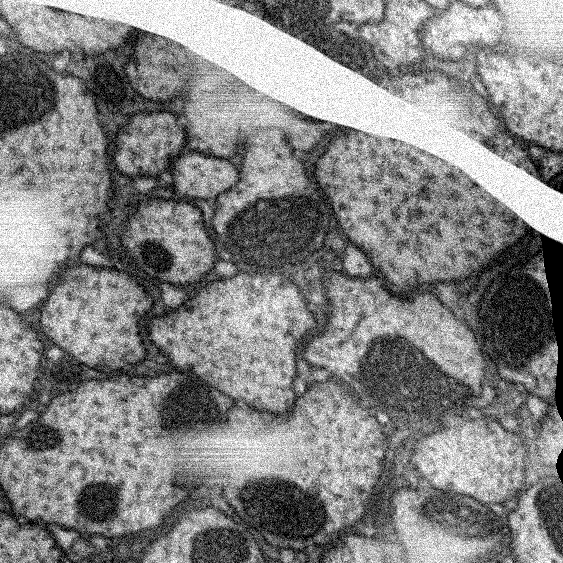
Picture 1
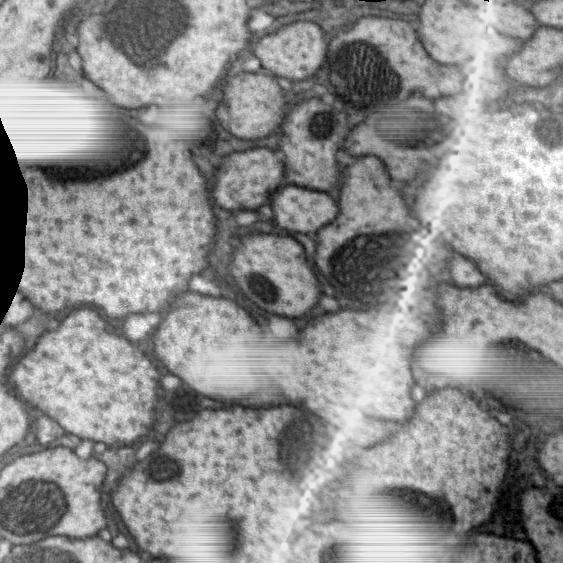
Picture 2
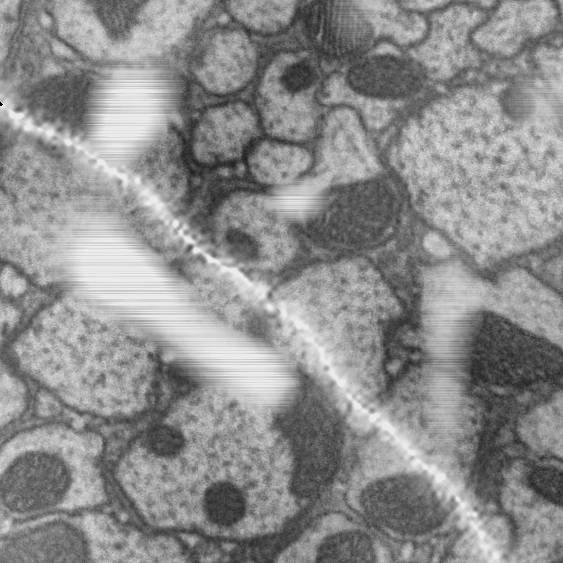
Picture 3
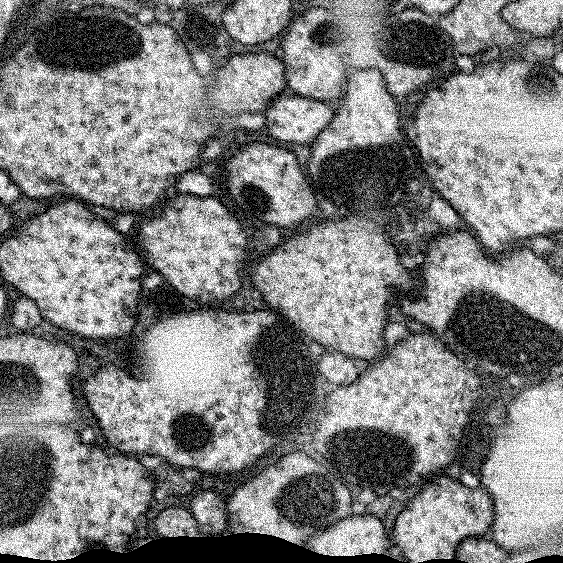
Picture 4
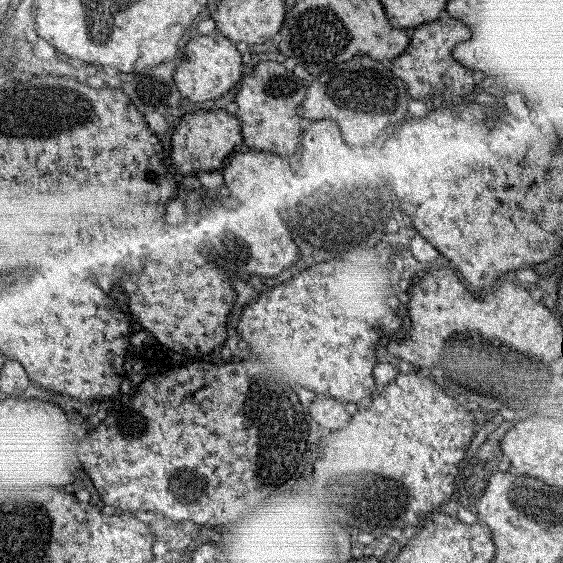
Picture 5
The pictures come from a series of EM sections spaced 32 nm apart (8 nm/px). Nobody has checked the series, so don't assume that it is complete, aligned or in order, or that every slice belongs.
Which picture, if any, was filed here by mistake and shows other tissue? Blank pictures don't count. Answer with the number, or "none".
none

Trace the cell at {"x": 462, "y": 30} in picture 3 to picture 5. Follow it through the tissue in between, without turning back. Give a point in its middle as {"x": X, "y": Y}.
{"x": 427, "y": 68}

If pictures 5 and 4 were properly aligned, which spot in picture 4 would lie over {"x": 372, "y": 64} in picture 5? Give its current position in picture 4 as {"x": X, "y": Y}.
{"x": 423, "y": 18}

